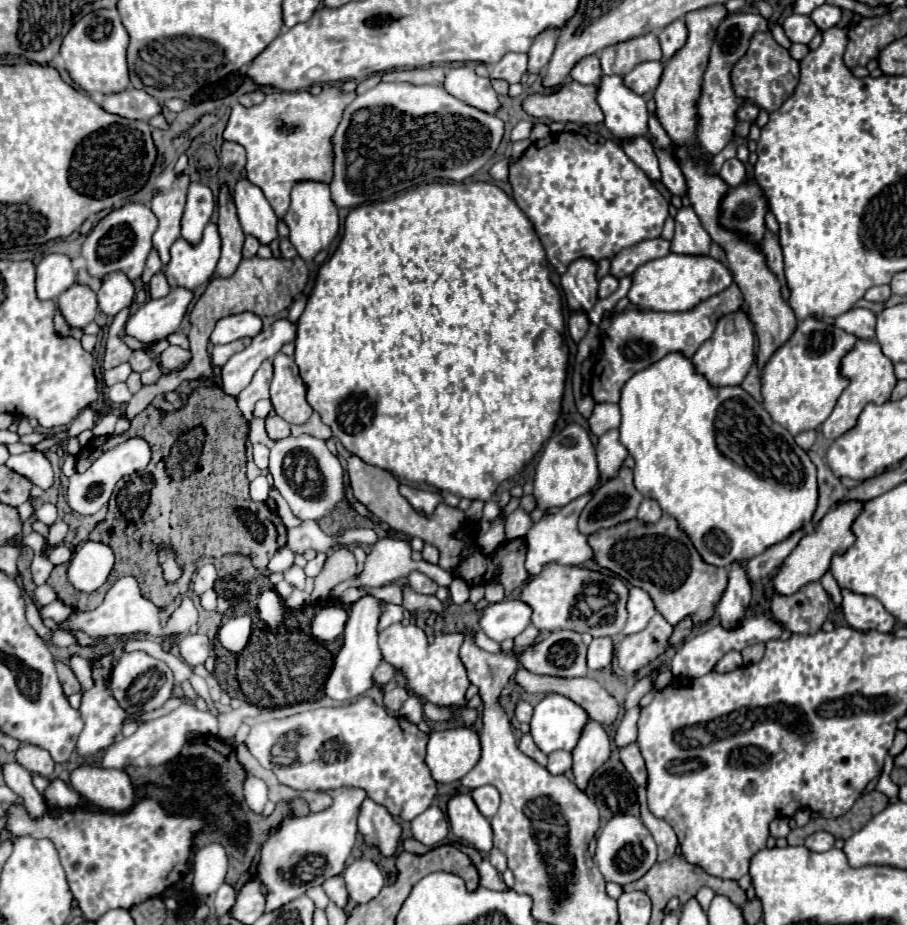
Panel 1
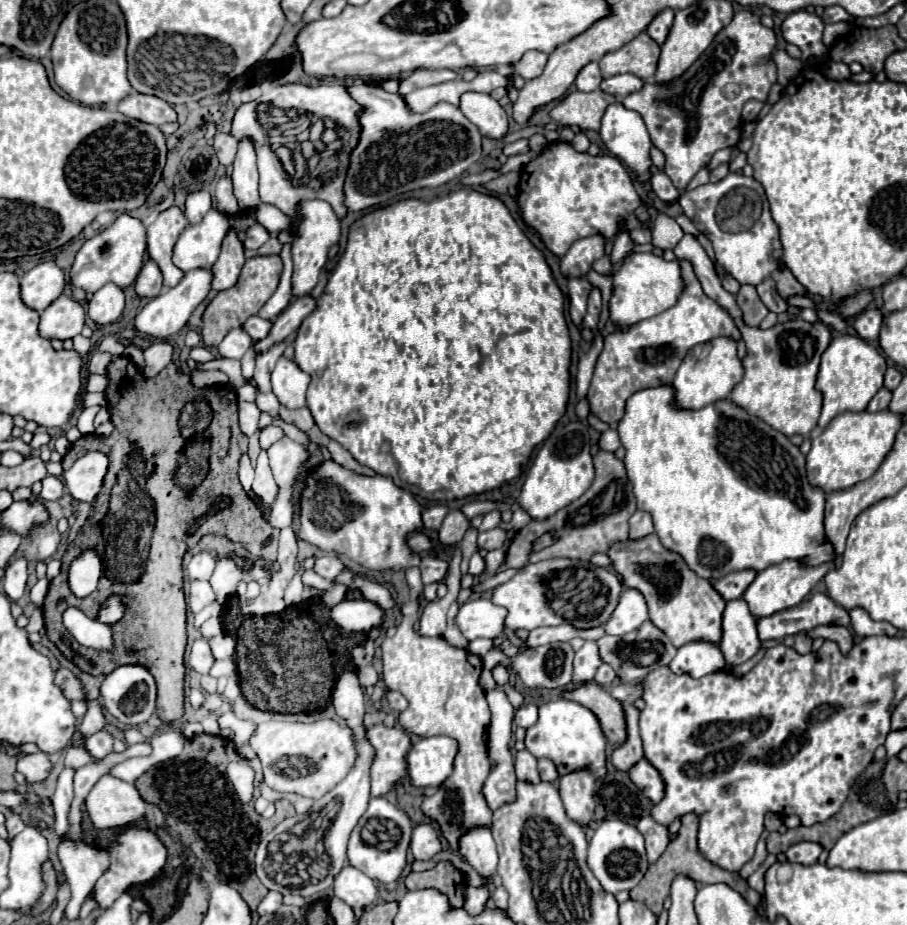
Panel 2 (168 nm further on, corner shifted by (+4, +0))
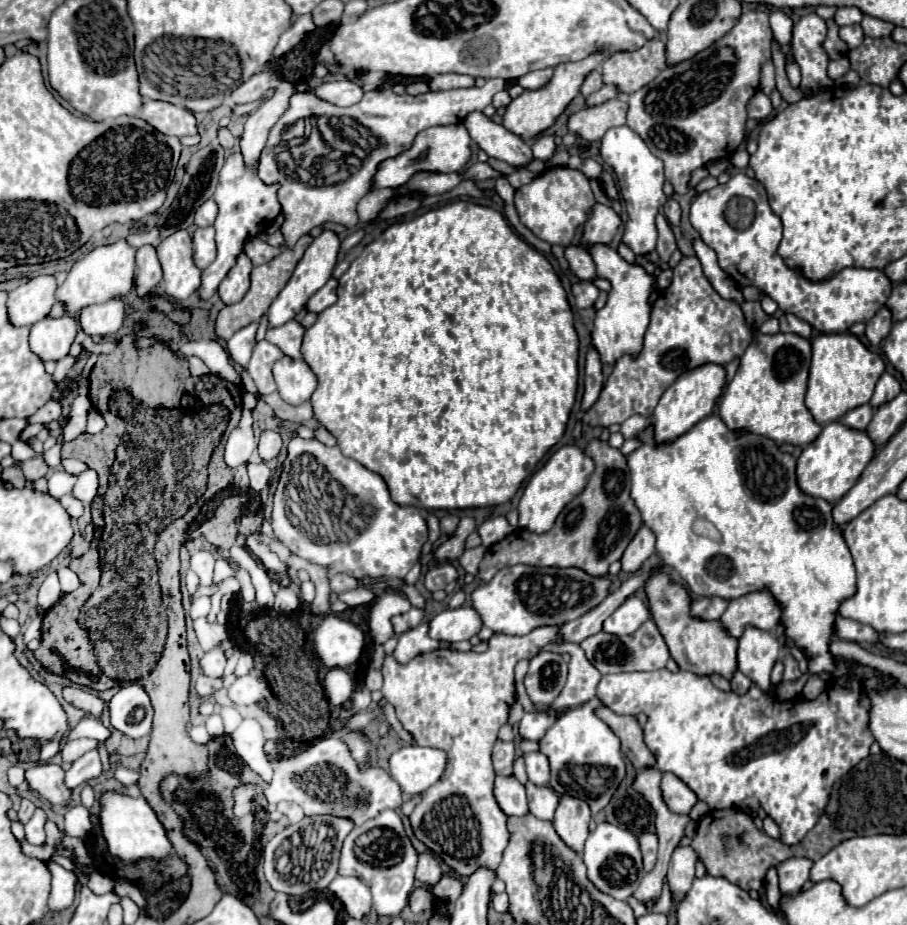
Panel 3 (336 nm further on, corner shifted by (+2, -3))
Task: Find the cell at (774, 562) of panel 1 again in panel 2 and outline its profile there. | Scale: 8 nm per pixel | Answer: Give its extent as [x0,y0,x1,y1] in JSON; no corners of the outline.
[713,570,755,602]

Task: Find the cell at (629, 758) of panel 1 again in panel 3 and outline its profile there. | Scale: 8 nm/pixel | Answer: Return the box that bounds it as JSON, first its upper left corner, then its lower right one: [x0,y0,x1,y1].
[661,773,697,815]

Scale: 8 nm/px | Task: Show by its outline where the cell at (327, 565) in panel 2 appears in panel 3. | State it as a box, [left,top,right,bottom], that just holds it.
[331,573,361,593]

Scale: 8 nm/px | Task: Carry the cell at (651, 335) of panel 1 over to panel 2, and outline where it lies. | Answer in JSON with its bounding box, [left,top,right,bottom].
[587,260,741,422]

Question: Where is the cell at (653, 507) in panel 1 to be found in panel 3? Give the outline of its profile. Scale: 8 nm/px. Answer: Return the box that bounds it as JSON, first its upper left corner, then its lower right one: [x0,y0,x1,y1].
[621,525,655,573]

